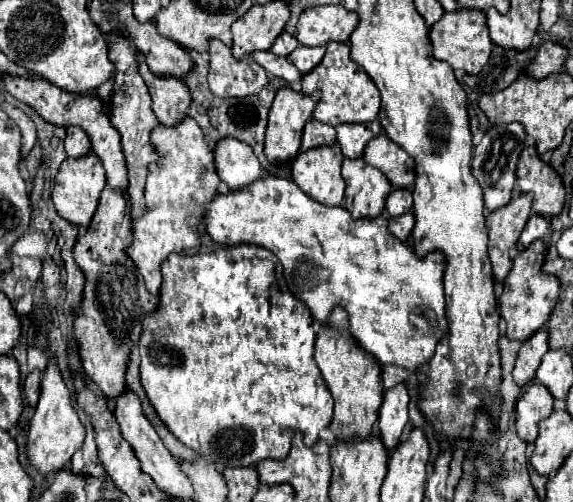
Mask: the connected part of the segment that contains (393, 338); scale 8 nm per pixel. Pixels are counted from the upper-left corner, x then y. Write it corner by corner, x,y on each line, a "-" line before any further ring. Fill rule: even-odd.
227,138
223,140
223,144
217,144
215,162
219,178
233,190
227,196
219,194
207,206
203,226
215,242
227,246
247,242
269,248
283,264
287,286
299,300
305,302
313,318
319,322
327,322
333,306
343,306
349,312
351,334
355,336
355,340
359,340
359,346
371,352
381,364
417,372
423,364
427,364
427,360
433,358
435,346
449,334
449,320
445,314
447,304
443,292
443,272
447,268
447,260
443,252
417,256
409,242
403,242
389,232
389,222
385,216
355,220
343,206
331,208
319,204
317,200
311,200
295,182
279,176
267,176
265,180
261,180
267,170
261,166
251,146
241,140

